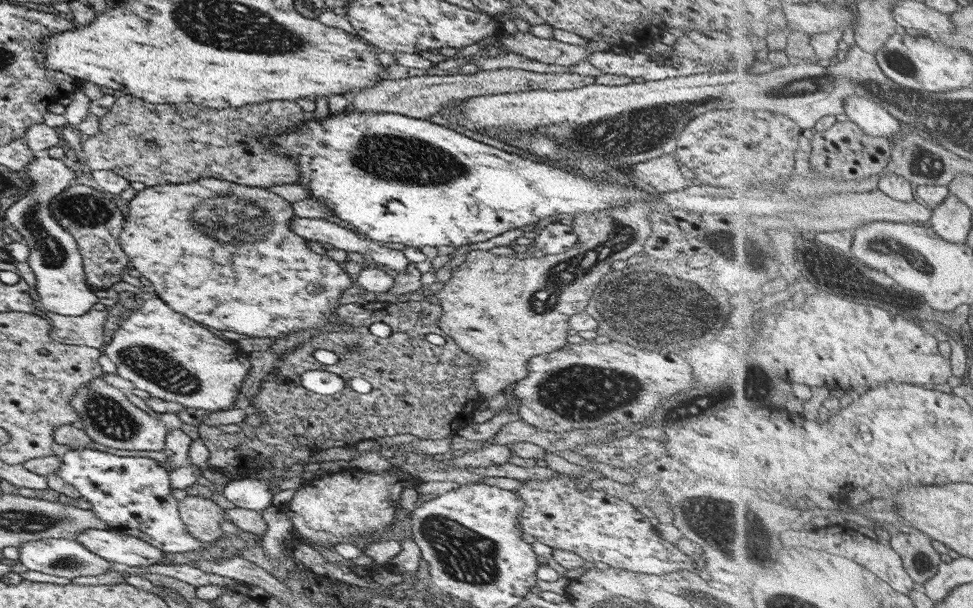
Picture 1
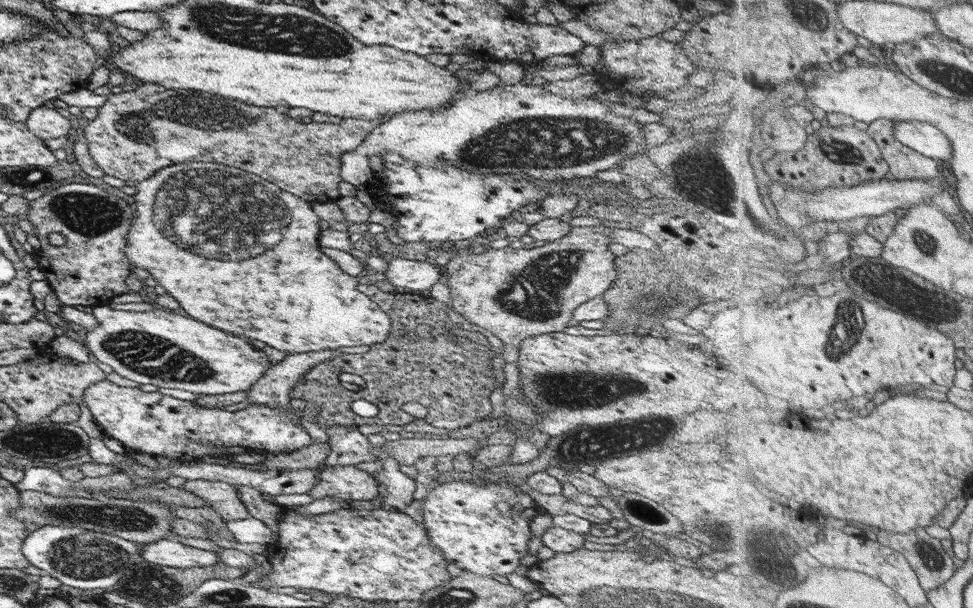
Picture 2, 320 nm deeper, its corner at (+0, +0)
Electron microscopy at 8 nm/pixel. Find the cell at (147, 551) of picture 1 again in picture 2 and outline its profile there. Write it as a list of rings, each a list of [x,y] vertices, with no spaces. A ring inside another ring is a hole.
[[[171,538],[143,544],[140,556],[148,563],[173,568],[209,567],[220,562],[217,553],[181,544]]]

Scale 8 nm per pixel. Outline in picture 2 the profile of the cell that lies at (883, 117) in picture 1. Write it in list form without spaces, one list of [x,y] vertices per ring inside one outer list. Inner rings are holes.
[[[921,120],[896,121],[896,137],[908,147],[939,162],[954,158],[954,144],[940,129]]]

